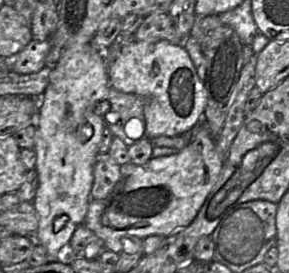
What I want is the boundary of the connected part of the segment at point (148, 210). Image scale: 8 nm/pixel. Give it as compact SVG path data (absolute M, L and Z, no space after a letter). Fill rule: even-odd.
M203 120L196 128L196 134L192 141L177 153L169 156L152 157L144 165L135 165L130 162L122 165L121 179L113 191L104 199L90 200L84 224L103 240L107 250L116 253L122 252L123 239L126 237L134 236L141 239L151 235L168 237L187 227L197 216L220 177L225 159L217 150L216 141Z

